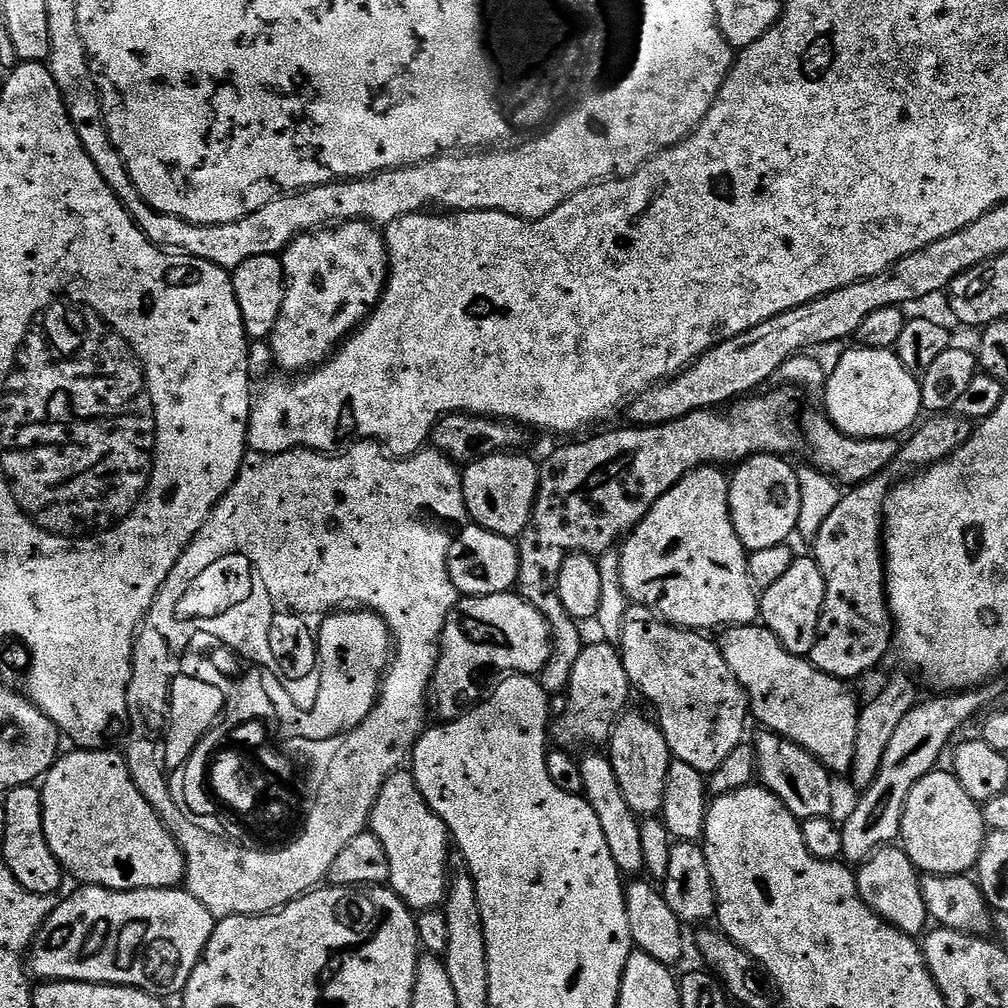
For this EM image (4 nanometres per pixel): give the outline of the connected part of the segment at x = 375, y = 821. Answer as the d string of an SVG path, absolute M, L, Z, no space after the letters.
M393 771L384 782L372 807L370 831L382 842L390 862L387 887L413 913L419 914L440 908L448 894L450 833L442 818L435 816L422 798L411 771L400 771Z

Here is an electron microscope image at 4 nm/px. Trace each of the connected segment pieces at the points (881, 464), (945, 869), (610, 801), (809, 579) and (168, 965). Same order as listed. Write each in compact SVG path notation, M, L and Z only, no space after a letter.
M776 386L773 392L765 391L763 394L753 395L751 398L744 398L735 405L736 410L732 416L727 416L724 410L705 410L702 412L692 412L688 416L683 416L677 420L672 420L668 424L654 424L651 426L627 426L628 428L620 428L617 432L604 432L601 436L596 436L593 440L584 440L581 444L572 444L576 442L568 442L565 448L560 448L548 461L543 461L540 469L540 489L536 495L536 505L532 511L530 522L526 526L526 530L518 537L518 547L520 549L520 566L518 568L518 594L526 601L536 607L546 618L546 622L552 627L552 657L548 659L548 665L545 666L542 673L542 683L547 692L556 694L563 693L570 682L570 674L574 670L574 662L578 662L578 654L582 647L580 641L580 632L577 621L566 614L566 610L562 606L562 598L558 598L558 574L562 570L562 562L566 562L568 556L574 555L575 552L587 552L590 556L598 557L601 553L615 549L631 533L633 528L637 528L644 520L644 515L658 502L658 498L665 496L668 491L680 483L688 473L693 472L696 468L705 466L725 466L724 464L739 465L741 462L750 459L752 456L782 456L792 458L792 455L805 456L807 463L811 467L816 468L819 472L825 472L826 475L832 477L837 484L841 486L855 486L863 484L865 480L873 480L879 472L884 472L888 467L896 461L896 455L900 453L901 445L895 439L885 438L883 440L855 440L852 436L842 434L832 425L831 420L819 407L804 408L804 404L800 400L796 400L802 396L801 389L795 386Z
M933 770L916 783L910 790L910 798L906 798L906 806L900 823L899 843L905 854L912 859L912 865L921 873L930 876L963 876L975 869L984 849L986 829L984 827L984 810L977 804L966 790L962 790L962 782L958 782L951 771Z
M607 755L580 756L584 791L582 793L588 805L598 814L598 823L602 826L602 834L606 834L606 846L610 846L610 854L625 877L632 878L645 871L642 856L642 843L639 837L641 821L636 813L630 810L626 798L622 798L622 786L618 786L618 774L614 774L614 766Z
M797 555L792 561L790 570L774 582L774 586L763 589L760 596L759 619L763 627L770 629L776 635L778 642L790 654L811 657L814 642L820 629L820 615L826 602L826 582L822 578L822 570L818 562L811 556Z
M90 884L77 889L73 896L65 895L61 899L32 941L26 968L37 981L73 980L87 984L126 985L161 998L179 995L184 990L216 925L216 919L202 902L182 888L111 892L108 888Z

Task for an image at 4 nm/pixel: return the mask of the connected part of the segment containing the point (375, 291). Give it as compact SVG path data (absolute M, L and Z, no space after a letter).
M350 220L346 224L337 224L297 236L284 249L282 259L284 301L282 314L278 314L278 322L270 337L272 356L278 367L288 371L285 373L304 374L320 367L376 309L376 303L388 282L388 248L379 227L362 220Z

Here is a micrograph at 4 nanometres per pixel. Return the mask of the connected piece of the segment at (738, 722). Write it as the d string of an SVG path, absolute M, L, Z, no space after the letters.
M632 604L626 610L618 651L633 689L637 693L641 692L656 707L655 719L673 757L686 762L686 766L694 766L694 770L711 774L718 770L718 766L722 766L722 762L726 762L726 758L730 758L730 754L734 754L737 746L745 743L744 727L748 720L750 724L750 709L748 693L738 678L734 678L730 666L726 666L726 658L720 652L719 643L712 641L711 644L704 636L707 635L668 623L663 616L646 606Z

